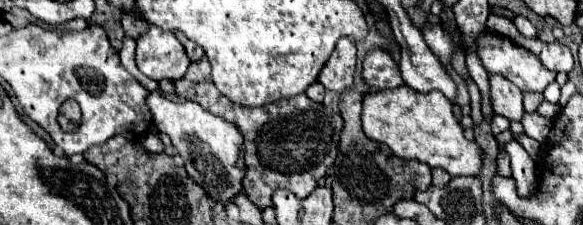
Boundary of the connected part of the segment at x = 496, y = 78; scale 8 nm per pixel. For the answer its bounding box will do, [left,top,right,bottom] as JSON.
[489,74,523,120]

